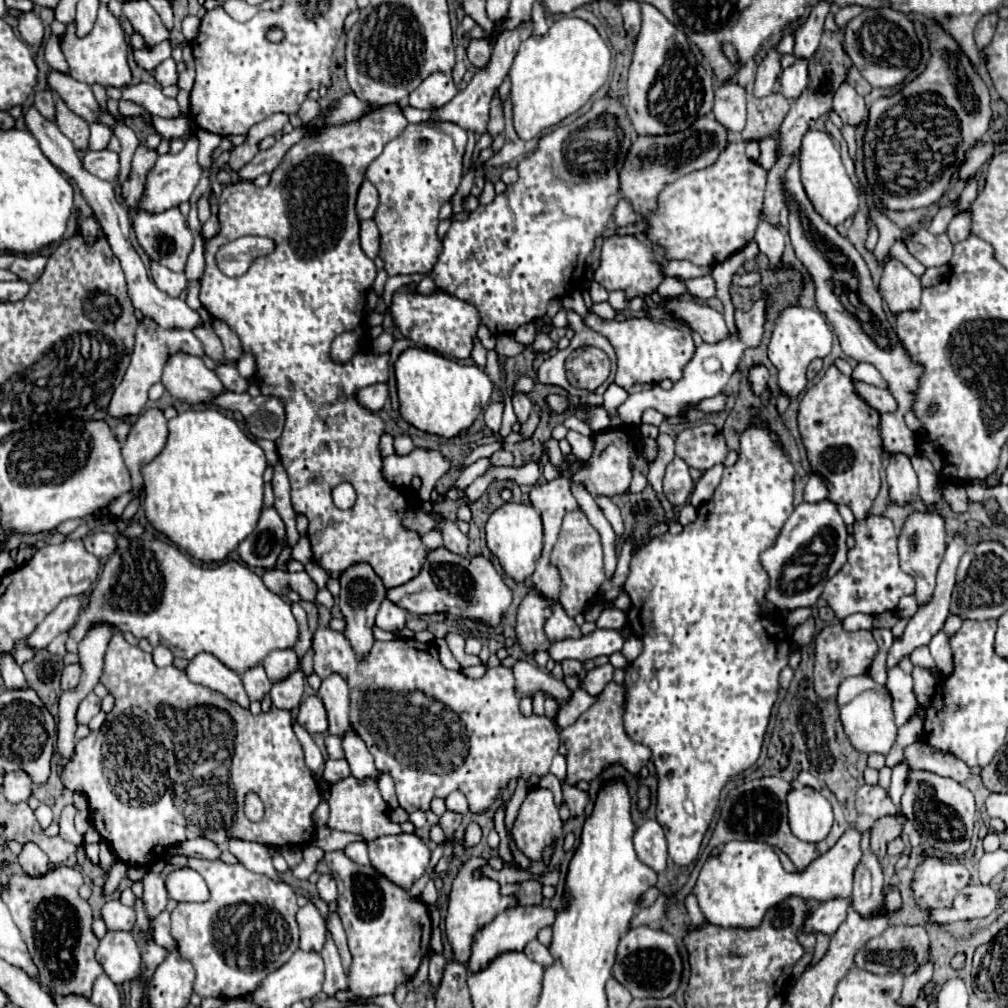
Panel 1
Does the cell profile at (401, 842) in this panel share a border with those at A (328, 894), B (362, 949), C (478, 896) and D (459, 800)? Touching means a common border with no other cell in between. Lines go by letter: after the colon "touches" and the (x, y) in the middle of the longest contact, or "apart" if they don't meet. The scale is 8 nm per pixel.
A: apart
B: touches (387, 879)
C: apart
D: apart

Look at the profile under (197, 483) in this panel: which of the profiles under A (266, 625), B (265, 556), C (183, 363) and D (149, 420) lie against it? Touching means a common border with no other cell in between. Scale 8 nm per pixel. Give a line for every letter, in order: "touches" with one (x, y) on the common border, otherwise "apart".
A: touches (193, 559)
B: touches (252, 532)
C: touches (202, 405)
D: touches (156, 456)

